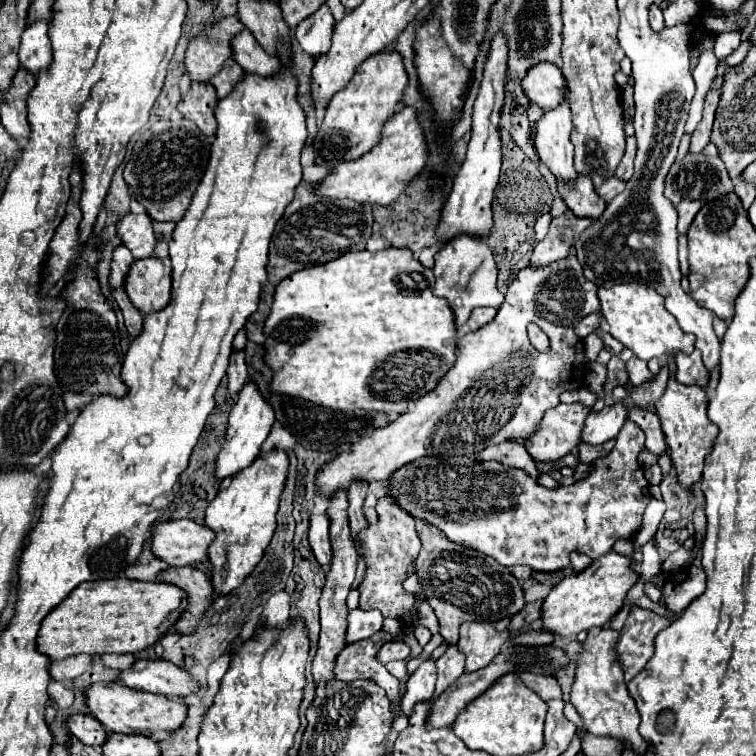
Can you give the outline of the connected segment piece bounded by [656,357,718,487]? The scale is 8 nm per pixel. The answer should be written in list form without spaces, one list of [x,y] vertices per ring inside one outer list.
[[[668,357],[668,367],[670,367],[670,379],[668,379],[668,387],[664,395],[656,403],[656,415],[664,431],[668,455],[674,463],[674,469],[678,471],[678,481],[682,487],[692,487],[702,477],[704,457],[712,449],[712,443],[718,435],[718,427],[714,427],[714,423],[710,423],[706,415],[706,407],[708,407],[706,393],[700,387],[682,385],[676,381],[676,367],[674,367],[672,357]]]

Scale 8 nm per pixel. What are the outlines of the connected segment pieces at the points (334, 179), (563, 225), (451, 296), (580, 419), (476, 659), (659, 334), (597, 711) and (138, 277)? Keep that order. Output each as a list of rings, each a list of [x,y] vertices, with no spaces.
[[[412,107],[400,109],[390,123],[382,129],[382,139],[360,159],[350,163],[338,163],[322,181],[314,183],[314,195],[328,199],[352,199],[358,203],[378,203],[388,205],[396,201],[406,185],[424,169],[426,145],[420,125],[416,121],[416,111]]]
[[[554,217],[548,229],[548,235],[534,247],[532,253],[532,265],[546,265],[558,259],[564,259],[572,247],[572,241],[576,235],[580,235],[586,225],[590,225],[590,219],[580,217]]]
[[[458,235],[456,239],[444,243],[436,255],[436,265],[434,265],[434,275],[436,275],[436,287],[434,295],[444,297],[454,313],[456,327],[462,329],[476,307],[500,307],[504,301],[504,295],[496,287],[496,263],[490,247],[486,241],[470,235]]]
[[[560,403],[558,407],[546,411],[542,423],[538,425],[538,431],[526,437],[528,455],[540,463],[562,459],[566,453],[570,453],[572,447],[578,445],[588,413],[590,409],[580,403]]]
[[[466,621],[460,627],[458,649],[466,655],[466,673],[486,667],[500,651],[502,643],[510,637],[510,629],[498,631],[490,623]]]
[[[622,283],[608,289],[598,287],[598,299],[600,311],[610,325],[610,335],[628,347],[638,359],[650,361],[652,357],[666,357],[674,351],[682,351],[686,355],[694,351],[694,335],[686,335],[678,327],[674,315],[666,311],[662,295],[658,295],[652,287],[642,283]]]
[[[602,627],[598,631],[590,631],[584,649],[578,655],[576,661],[576,679],[572,683],[570,691],[570,701],[576,707],[576,711],[582,715],[586,731],[592,735],[612,735],[620,741],[630,741],[632,749],[638,755],[644,755],[646,743],[642,735],[638,733],[640,725],[640,715],[636,709],[634,699],[630,697],[626,683],[624,683],[624,671],[620,667],[618,653],[614,651],[618,643],[618,631]]]
[[[158,257],[136,259],[126,273],[124,291],[130,297],[132,305],[148,315],[152,311],[160,311],[170,301],[170,269]]]

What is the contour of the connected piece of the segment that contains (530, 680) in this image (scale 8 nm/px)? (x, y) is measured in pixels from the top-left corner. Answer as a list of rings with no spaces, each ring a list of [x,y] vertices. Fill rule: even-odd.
[[[520,673],[518,677],[520,677],[532,691],[536,691],[544,701],[562,699],[562,691],[560,691],[558,681],[548,679],[548,677],[542,677],[542,675],[534,675],[534,673]]]

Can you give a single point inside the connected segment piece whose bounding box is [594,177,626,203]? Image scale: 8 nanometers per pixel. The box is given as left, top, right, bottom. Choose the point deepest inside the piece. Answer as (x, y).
(609, 190)

